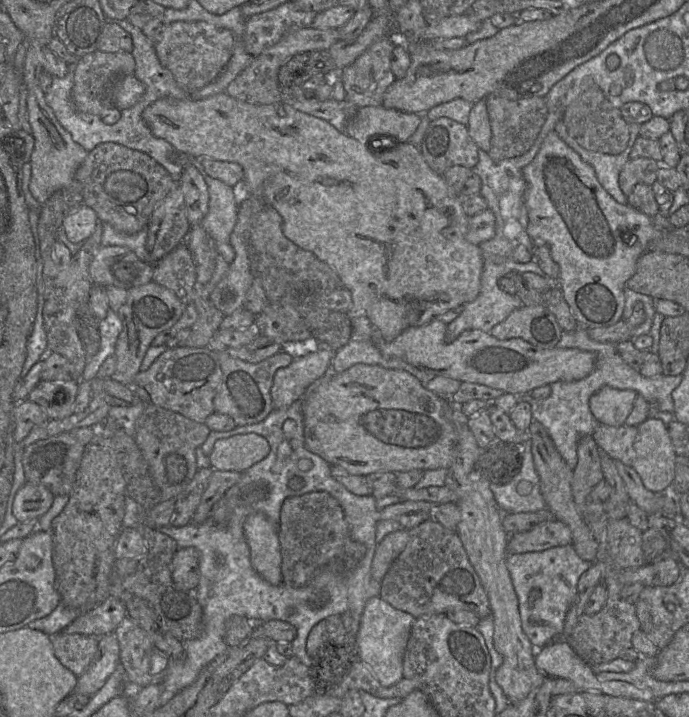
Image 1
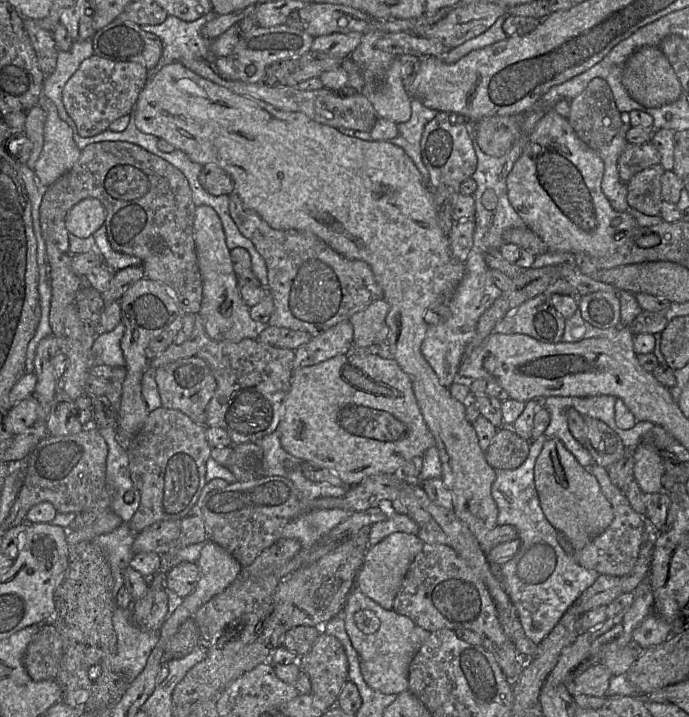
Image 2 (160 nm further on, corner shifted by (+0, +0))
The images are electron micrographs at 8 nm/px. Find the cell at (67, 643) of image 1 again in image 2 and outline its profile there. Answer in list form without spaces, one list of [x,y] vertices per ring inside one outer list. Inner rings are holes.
[[[47,624],[32,637],[22,662],[32,680],[54,680],[58,674],[62,653],[61,636],[52,624]]]

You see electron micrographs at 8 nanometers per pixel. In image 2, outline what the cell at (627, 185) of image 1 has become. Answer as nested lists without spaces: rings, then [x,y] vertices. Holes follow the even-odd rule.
[[[659,163],[636,173],[628,181],[627,203],[631,209],[648,216],[659,215],[663,201],[661,177],[664,172]]]

